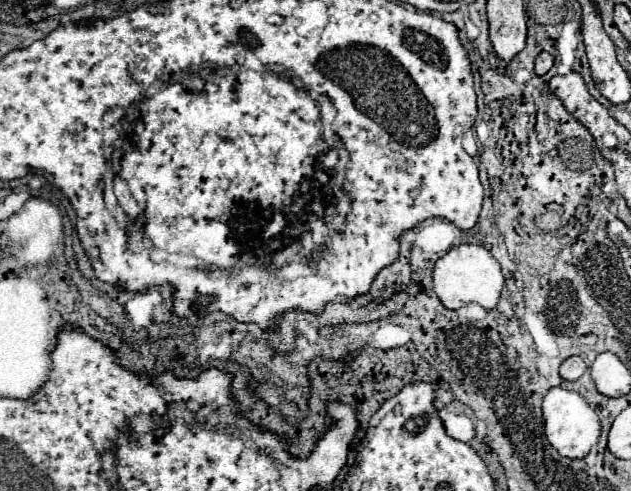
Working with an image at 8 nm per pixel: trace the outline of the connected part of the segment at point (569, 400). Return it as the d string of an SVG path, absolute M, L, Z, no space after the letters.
M554 387L548 391L542 403L542 415L544 415L544 433L548 443L568 459L582 459L590 453L590 449L598 443L600 435L600 419L590 409L590 405L574 391L566 391L560 387Z

